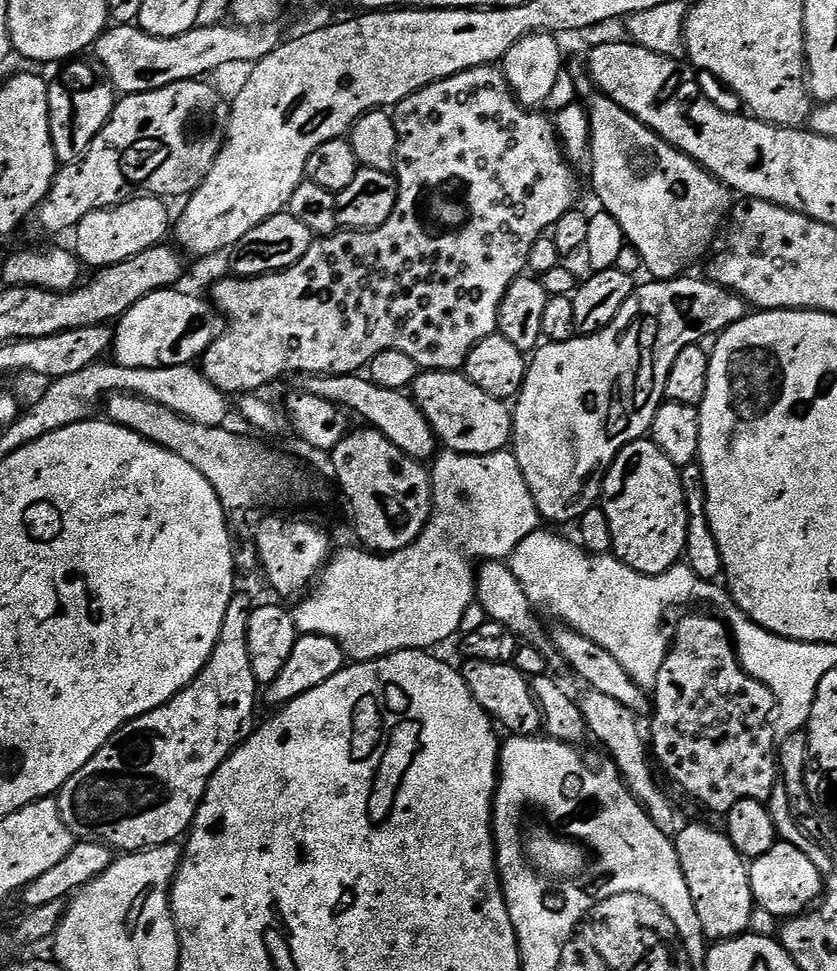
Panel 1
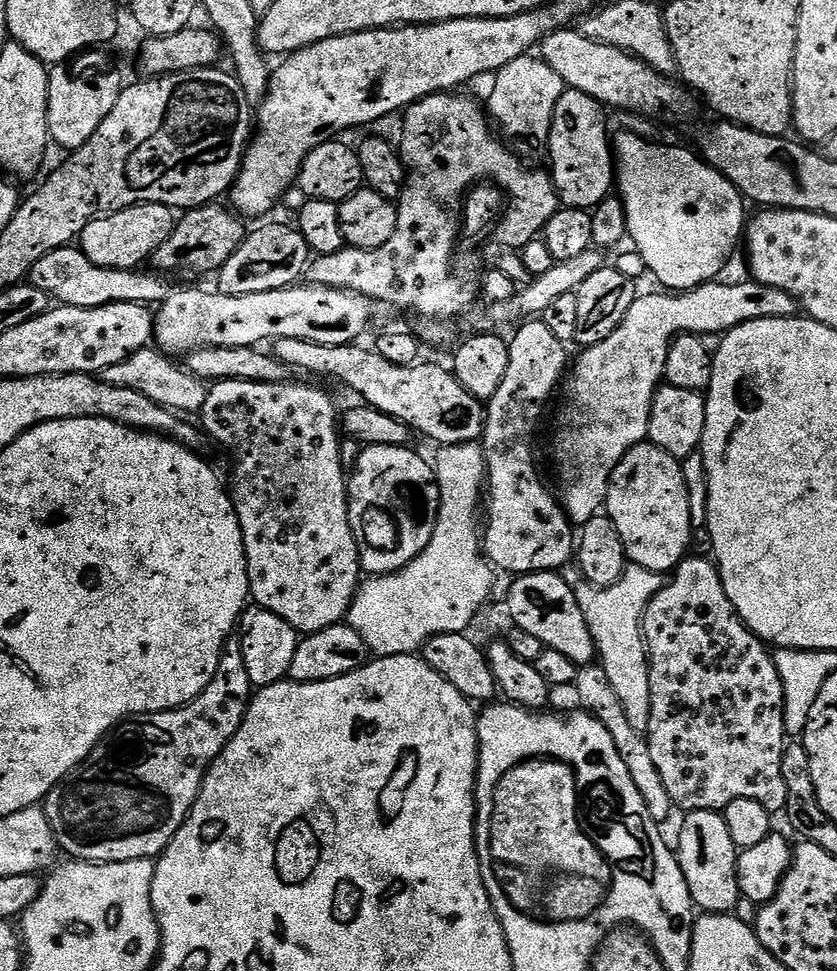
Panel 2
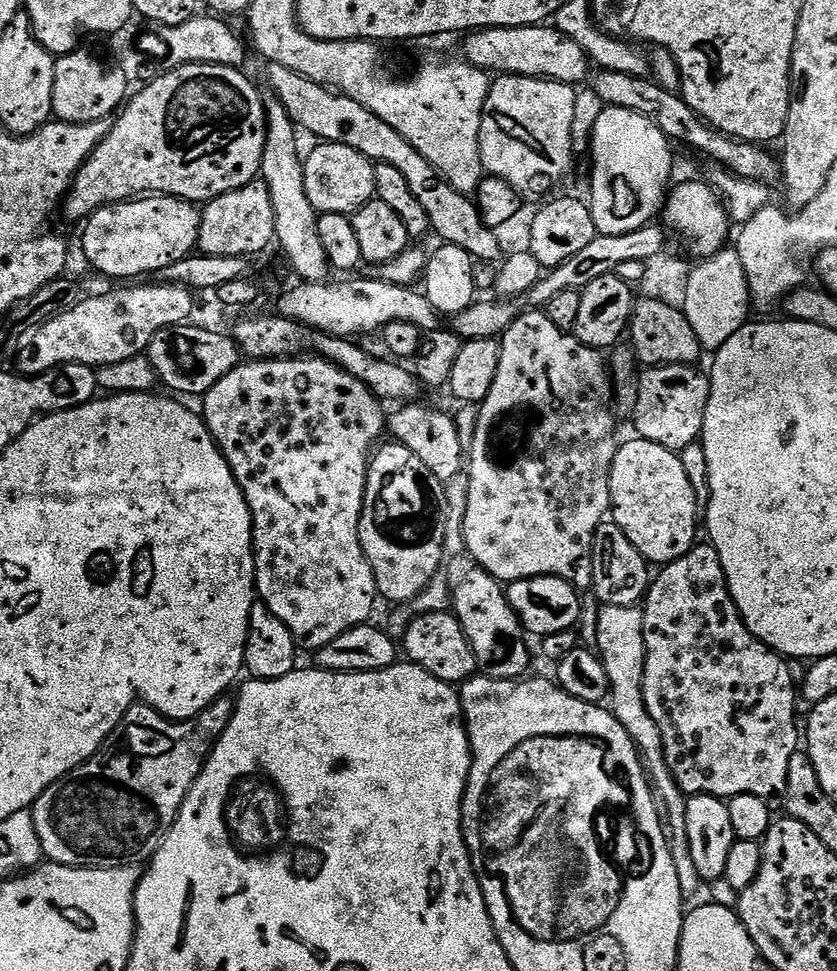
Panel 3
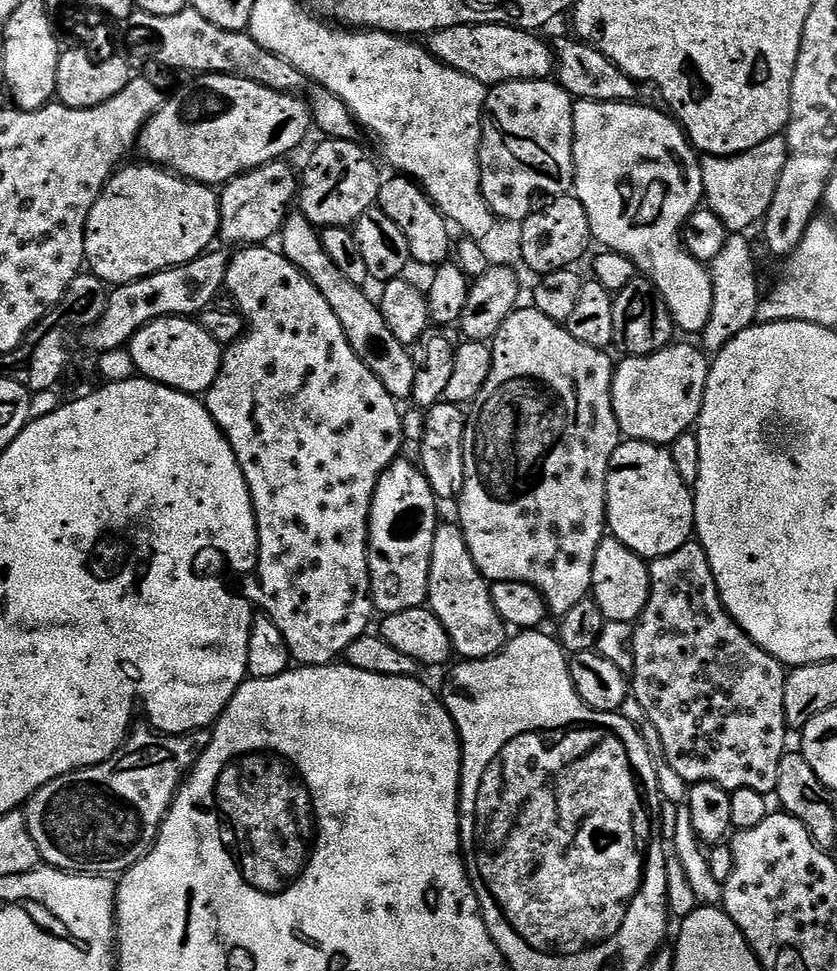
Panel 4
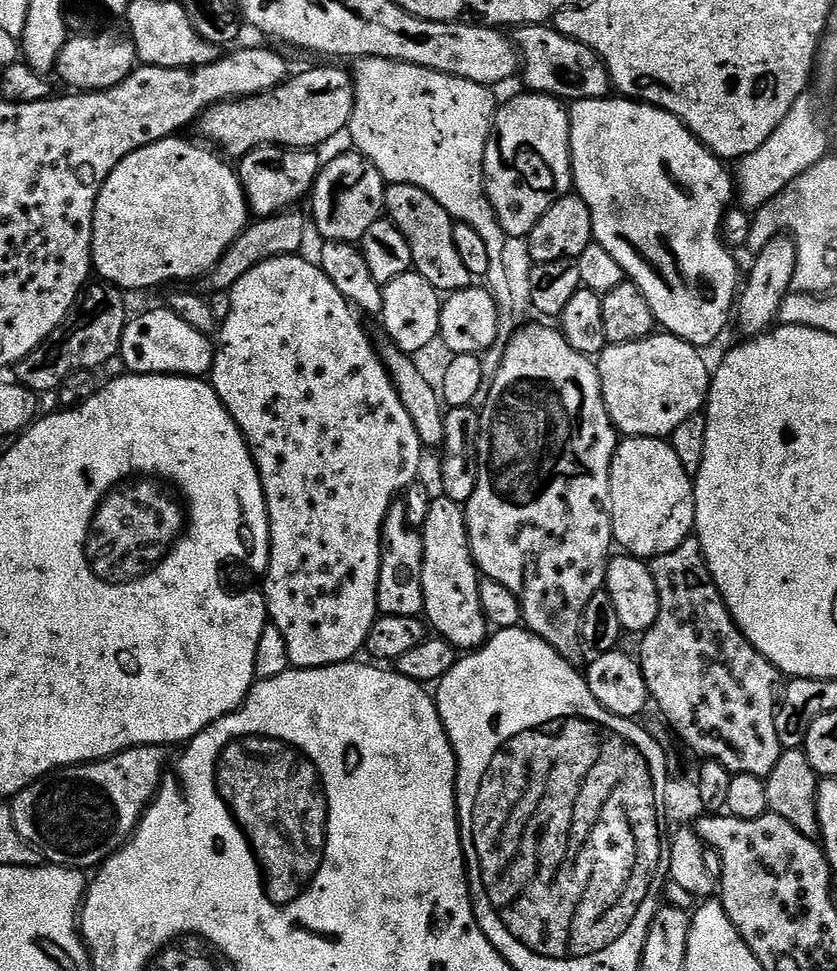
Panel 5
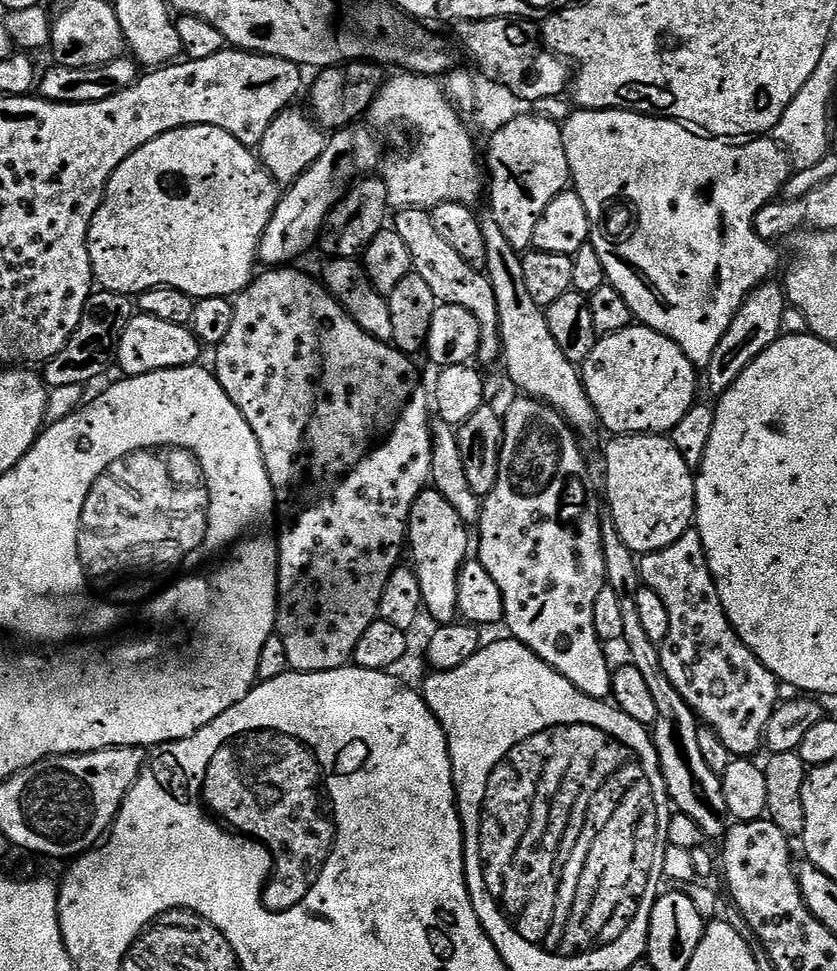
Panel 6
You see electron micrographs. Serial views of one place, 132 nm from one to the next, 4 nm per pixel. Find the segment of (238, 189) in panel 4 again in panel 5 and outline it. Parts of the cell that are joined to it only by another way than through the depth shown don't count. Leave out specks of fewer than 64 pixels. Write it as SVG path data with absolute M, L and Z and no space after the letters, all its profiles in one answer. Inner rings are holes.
M256 148L247 152L238 160L240 184L244 187L244 199L247 200L251 215L256 218L279 216L287 212L300 199L307 197L316 182L316 175L322 167L322 160L312 150L299 148Z

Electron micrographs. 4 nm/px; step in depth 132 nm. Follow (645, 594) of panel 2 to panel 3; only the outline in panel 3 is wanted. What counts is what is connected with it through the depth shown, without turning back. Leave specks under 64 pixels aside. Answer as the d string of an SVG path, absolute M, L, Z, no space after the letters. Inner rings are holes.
M604 606L598 614L597 649L600 661L608 675L610 685L610 711L618 718L620 725L630 734L636 744L636 751L640 753L640 762L644 774L658 801L662 813L664 835L668 837L670 858L674 864L680 890L685 898L702 887L698 870L694 870L694 858L690 858L690 838L686 834L686 806L688 800L684 791L674 782L670 768L666 766L666 754L662 746L662 734L650 718L646 710L646 702L642 694L642 678L644 677L644 614L639 607L633 606Z

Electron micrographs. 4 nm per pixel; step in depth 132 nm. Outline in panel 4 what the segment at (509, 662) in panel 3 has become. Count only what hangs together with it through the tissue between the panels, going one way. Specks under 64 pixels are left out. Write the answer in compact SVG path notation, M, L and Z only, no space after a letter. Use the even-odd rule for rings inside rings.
M437 523L434 550L430 558L427 607L446 626L455 655L464 660L485 660L503 650L510 639L509 629L492 601L489 581L485 580L464 541L459 523Z

